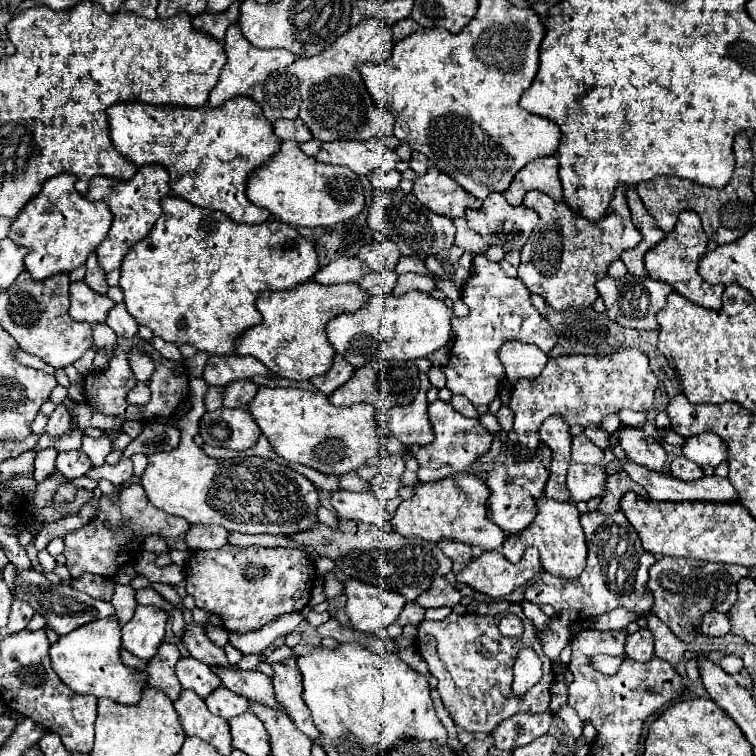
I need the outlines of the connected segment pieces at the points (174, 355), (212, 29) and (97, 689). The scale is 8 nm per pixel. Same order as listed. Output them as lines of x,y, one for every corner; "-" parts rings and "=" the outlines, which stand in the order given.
154,336
152,338
152,345
161,355
166,357
167,359
172,359
173,361
178,362
182,361
183,359
178,346
174,343
166,342
161,338
=
232,3
224,13
212,13
212,11
204,11
196,17
192,17
192,25
196,29
202,29
206,31
208,35
212,35
214,39
222,41
224,39
224,33
226,33
226,27
236,23
238,19
238,9
240,9
240,3
=
116,617
92,621
60,637
50,647
52,669
56,675
76,693
90,693
96,697
108,697
122,705
134,705
140,699
140,691
146,681
142,673
134,673
120,661
120,625

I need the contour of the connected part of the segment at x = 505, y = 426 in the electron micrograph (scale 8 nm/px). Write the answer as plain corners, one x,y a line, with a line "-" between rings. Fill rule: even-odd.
506,405
500,407
500,411
496,413
496,419
498,419
498,423
500,423
504,433
508,433
512,429
512,411

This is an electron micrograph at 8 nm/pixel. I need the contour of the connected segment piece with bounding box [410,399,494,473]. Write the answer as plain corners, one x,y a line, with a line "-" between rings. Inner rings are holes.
440,399
430,403
428,415
430,415
430,423
434,429
434,441
424,447
422,445
410,447
410,451
416,457
420,467
440,469
440,467
448,465
454,469
454,473
462,473
462,471
470,469
470,465
476,461
478,455
482,455
490,449
494,435
486,427
482,427
482,423
478,419
468,419
468,417
460,415
458,411
454,411
450,403
440,401

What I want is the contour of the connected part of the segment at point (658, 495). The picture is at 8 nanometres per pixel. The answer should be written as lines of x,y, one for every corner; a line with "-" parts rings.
626,463
628,475
648,491
650,499
656,501
736,501
738,493
734,491
728,477
702,477
700,481
680,481
666,473
656,473
644,469
636,463

